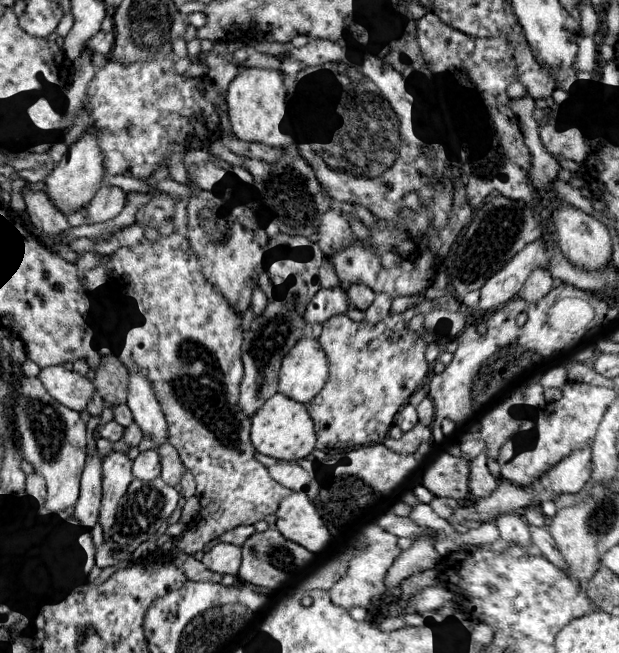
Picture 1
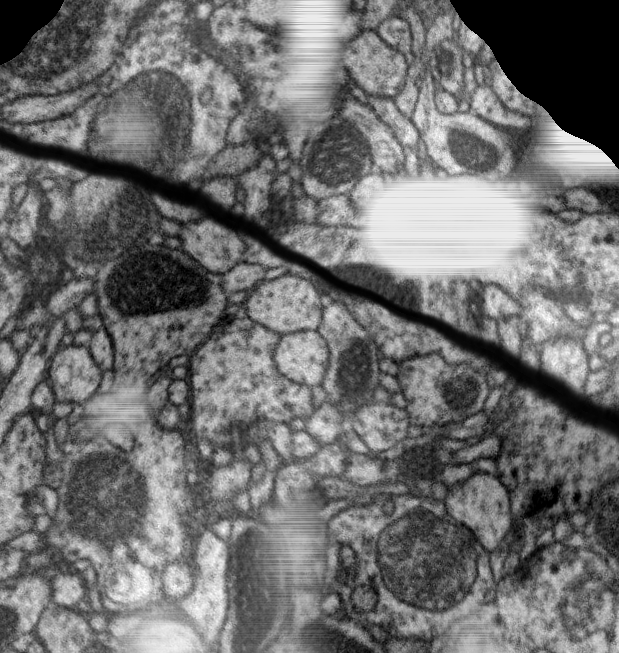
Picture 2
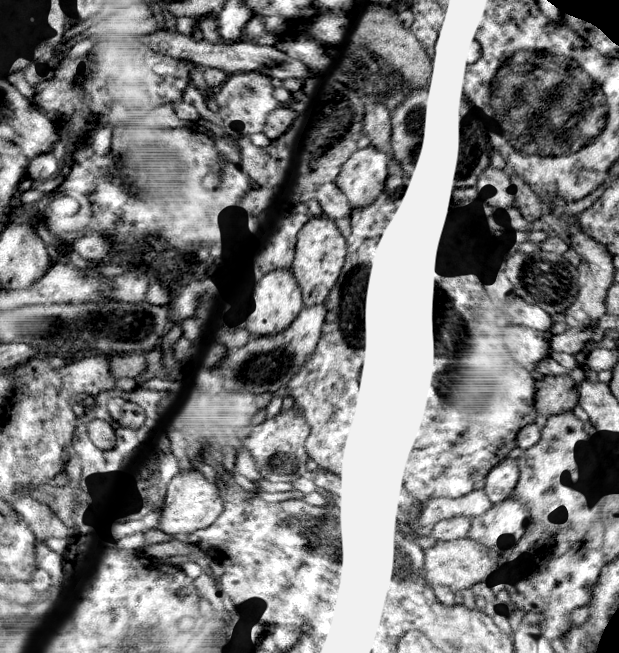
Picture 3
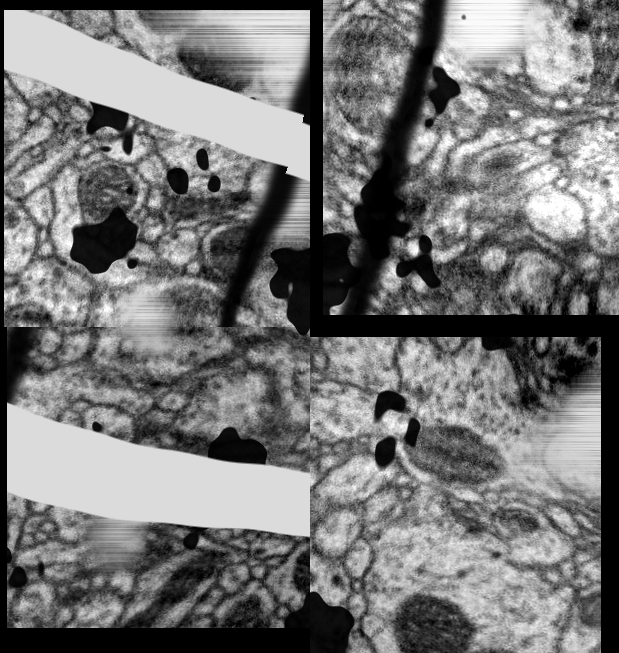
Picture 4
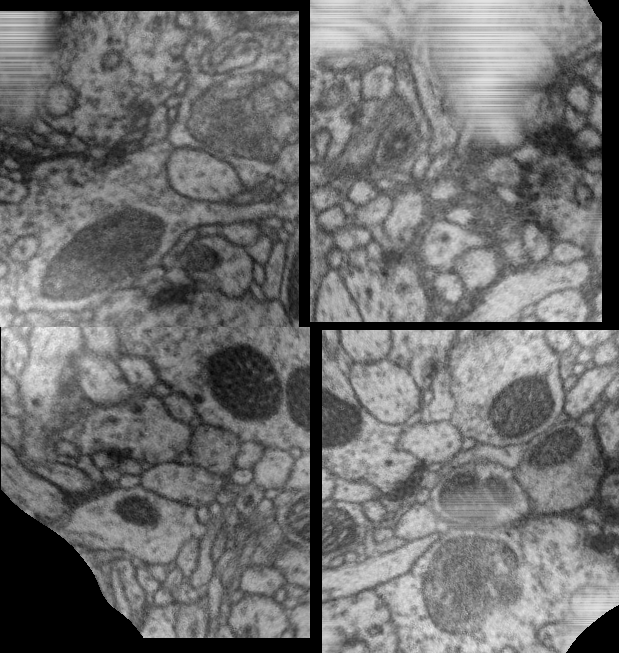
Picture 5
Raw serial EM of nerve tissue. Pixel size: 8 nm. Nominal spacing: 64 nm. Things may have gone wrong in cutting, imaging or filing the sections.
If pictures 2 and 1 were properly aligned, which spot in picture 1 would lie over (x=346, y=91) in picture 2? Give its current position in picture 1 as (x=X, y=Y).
(x=100, y=554)

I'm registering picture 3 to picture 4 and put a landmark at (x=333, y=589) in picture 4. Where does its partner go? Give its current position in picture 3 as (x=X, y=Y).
(x=543, y=460)

